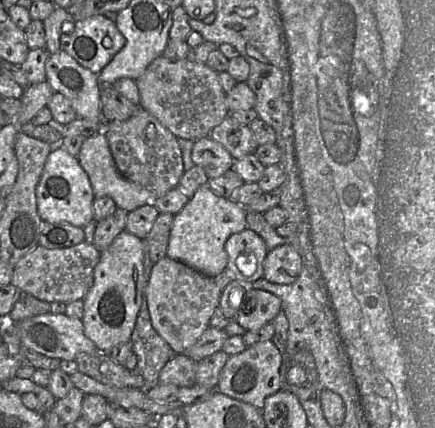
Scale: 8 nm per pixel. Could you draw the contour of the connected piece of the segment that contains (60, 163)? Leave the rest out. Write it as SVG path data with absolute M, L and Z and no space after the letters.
M62 142L58 146L52 146L52 151L47 157L43 173L36 188L36 198L38 213L43 221L50 223L66 222L83 228L90 221L94 220L93 202L95 196L89 177L80 165L77 157L71 155L62 147Z

